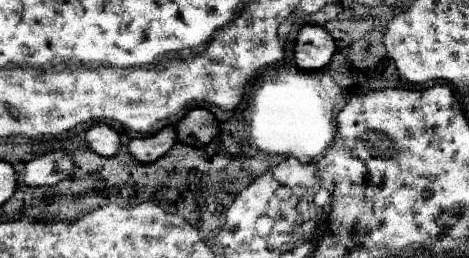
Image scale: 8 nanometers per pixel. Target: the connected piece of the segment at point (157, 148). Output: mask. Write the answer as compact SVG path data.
M168 125L156 135L150 135L144 139L132 139L128 143L128 151L140 163L154 163L156 159L160 159L160 155L168 153L174 143L176 143L176 129Z

